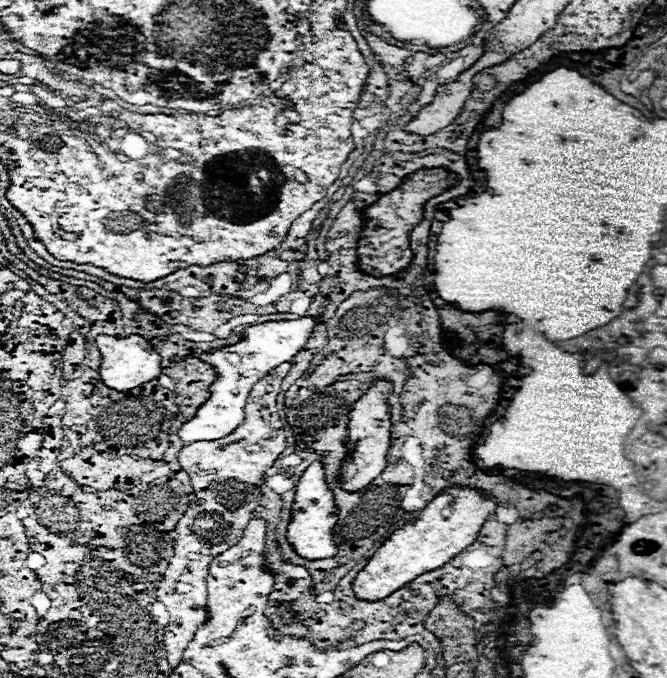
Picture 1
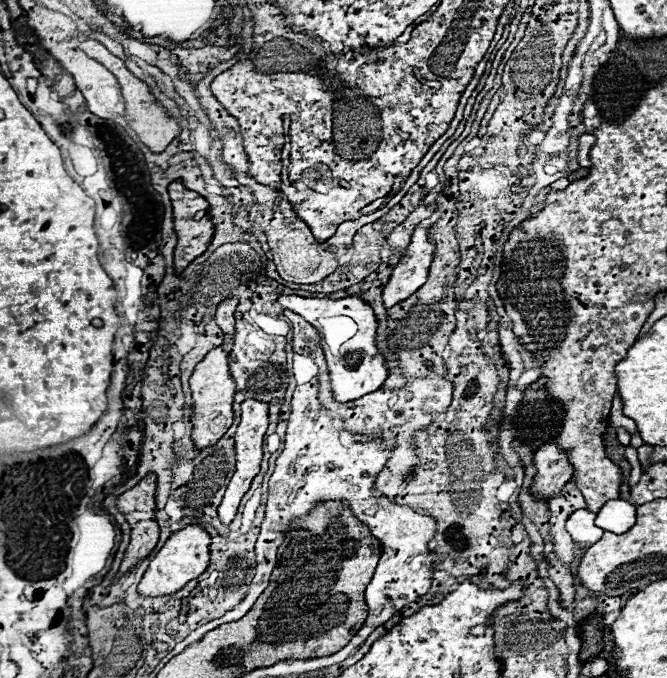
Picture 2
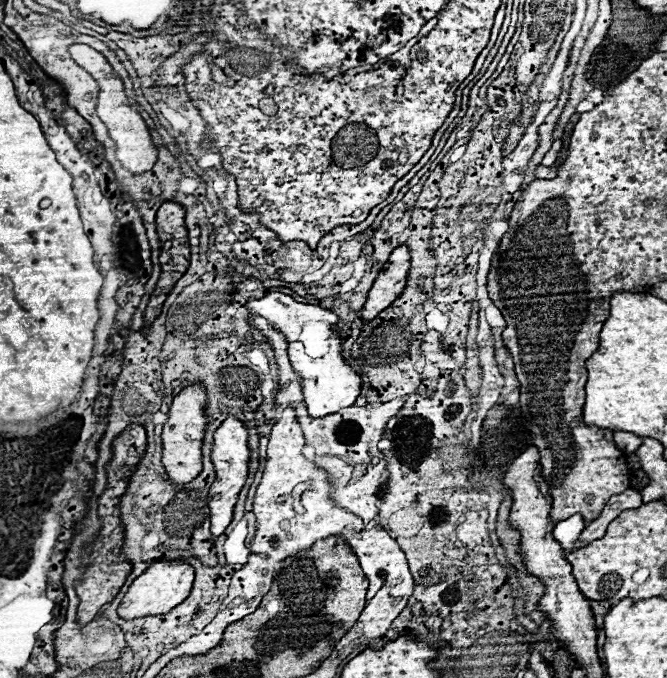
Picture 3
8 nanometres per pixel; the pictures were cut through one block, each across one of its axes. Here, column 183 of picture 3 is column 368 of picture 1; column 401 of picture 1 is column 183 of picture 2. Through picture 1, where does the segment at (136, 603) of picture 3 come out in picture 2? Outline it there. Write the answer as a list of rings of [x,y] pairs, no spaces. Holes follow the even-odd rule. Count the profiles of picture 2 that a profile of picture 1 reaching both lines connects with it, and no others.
[[[190,524],[190,526],[174,532],[168,538],[168,542],[162,546],[162,550],[154,556],[148,570],[144,572],[144,576],[138,584],[140,596],[164,596],[164,594],[176,594],[178,590],[182,590],[190,580],[198,578],[206,570],[206,566],[210,562],[208,546],[210,546],[208,532],[196,524]]]

